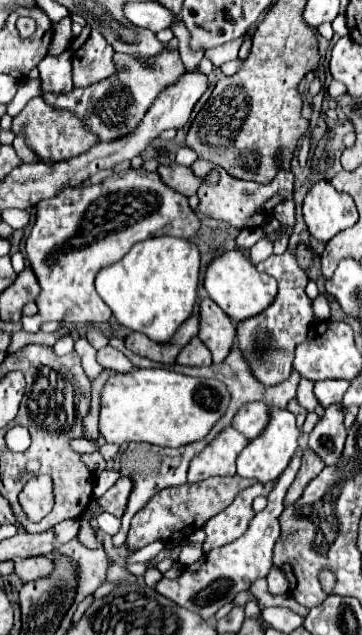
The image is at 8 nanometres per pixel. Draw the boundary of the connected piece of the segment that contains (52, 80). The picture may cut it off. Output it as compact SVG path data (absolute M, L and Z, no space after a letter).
M71 52L59 56L47 54L39 62L39 76L43 80L43 92L67 92L73 88L71 82Z

